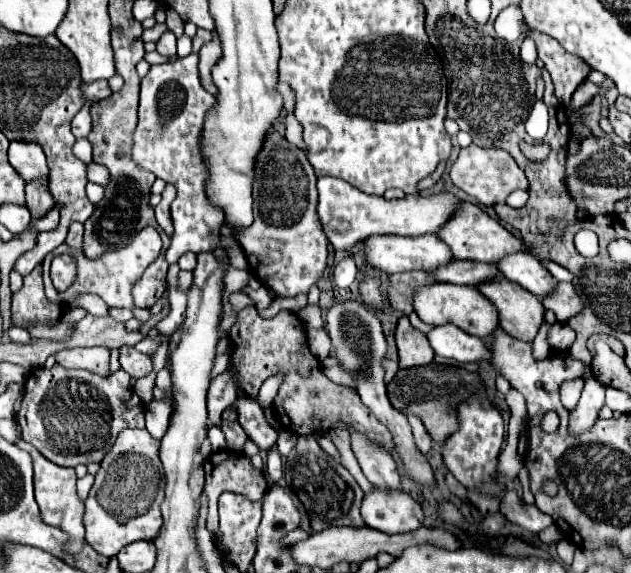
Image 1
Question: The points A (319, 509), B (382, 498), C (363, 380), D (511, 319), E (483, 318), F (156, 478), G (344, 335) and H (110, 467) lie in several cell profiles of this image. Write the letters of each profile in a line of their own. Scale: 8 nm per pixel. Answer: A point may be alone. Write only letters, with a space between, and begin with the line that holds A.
A
B
C G
D
E
F H

